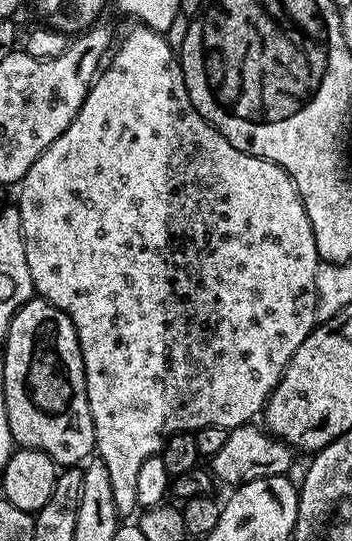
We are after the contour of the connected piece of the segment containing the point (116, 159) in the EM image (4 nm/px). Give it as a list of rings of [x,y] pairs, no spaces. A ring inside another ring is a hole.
[[[136,23],[131,27],[135,28],[129,29],[124,34],[123,41],[120,44],[118,41],[117,47],[110,53],[105,67],[91,83],[91,89],[85,98],[85,102],[81,102],[81,110],[77,114],[77,118],[73,118],[71,125],[39,155],[37,162],[33,162],[33,166],[29,166],[29,170],[23,175],[23,179],[17,188],[17,191],[19,191],[17,207],[21,214],[21,230],[25,238],[25,258],[29,262],[29,274],[33,274],[33,286],[36,293],[42,299],[48,300],[53,306],[57,306],[57,310],[64,312],[77,330],[77,338],[81,346],[81,358],[85,362],[89,414],[93,414],[95,452],[97,453],[97,459],[105,466],[105,470],[109,470],[109,486],[113,486],[113,506],[119,512],[120,517],[123,518],[131,518],[136,515],[139,508],[137,502],[137,473],[139,473],[146,460],[162,453],[163,441],[178,432],[193,434],[197,429],[205,426],[221,426],[230,430],[242,424],[250,424],[266,408],[271,391],[274,390],[277,382],[282,378],[289,358],[293,358],[297,346],[301,346],[301,342],[305,342],[305,338],[315,329],[317,323],[315,311],[317,310],[317,298],[319,297],[317,266],[321,263],[317,254],[317,242],[313,238],[313,226],[309,226],[309,218],[305,214],[303,197],[295,189],[295,183],[289,178],[287,171],[274,164],[271,160],[262,160],[256,156],[251,156],[247,152],[237,150],[208,120],[201,118],[201,114],[193,106],[193,102],[189,98],[189,90],[185,86],[185,78],[183,77],[183,67],[179,65],[176,49],[174,47],[171,49],[171,44],[167,41],[168,37],[162,32],[155,32],[152,28],[145,27],[144,24]]]

